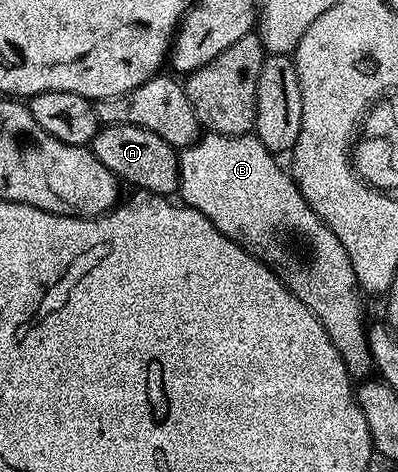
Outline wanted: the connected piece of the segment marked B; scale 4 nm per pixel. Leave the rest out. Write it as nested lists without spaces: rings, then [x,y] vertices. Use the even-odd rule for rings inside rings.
[[[205,132],[192,146],[186,146],[180,151],[177,194],[184,205],[207,216],[207,220],[211,220],[215,228],[223,232],[223,236],[244,246],[250,254],[261,259],[270,270],[276,272],[285,287],[299,302],[307,304],[319,324],[323,324],[327,336],[331,336],[331,344],[335,344],[339,356],[343,356],[350,375],[357,380],[368,379],[374,373],[375,367],[369,351],[367,321],[361,315],[362,295],[359,293],[355,272],[351,268],[351,260],[347,256],[347,248],[339,244],[339,236],[335,236],[335,232],[331,232],[331,228],[327,228],[327,224],[323,224],[323,220],[315,216],[311,204],[303,200],[303,192],[299,192],[292,173],[286,167],[284,170],[277,162],[280,162],[278,155],[271,153],[258,140],[256,133]],[[290,242],[299,242],[300,245],[291,246]]]

